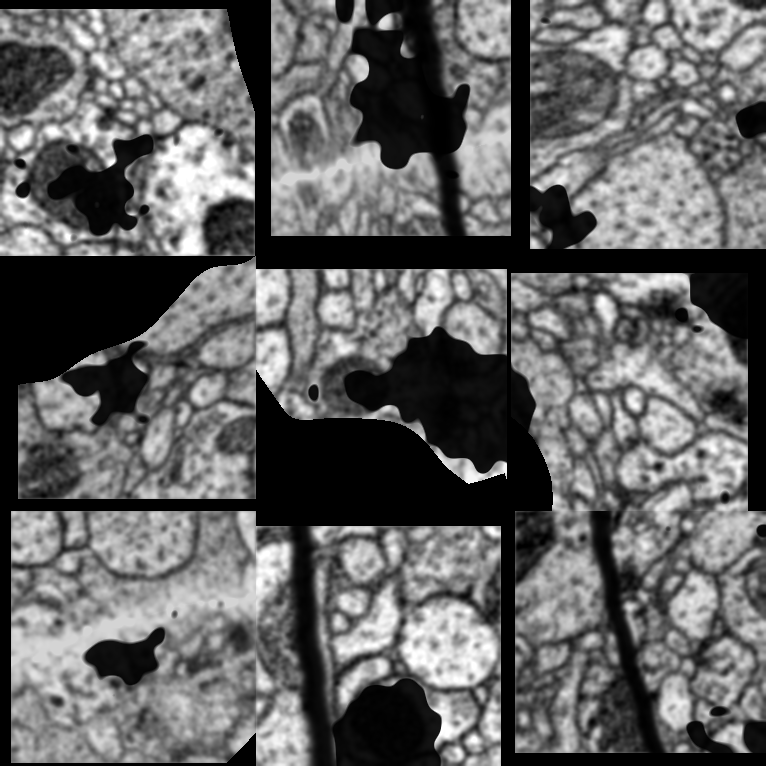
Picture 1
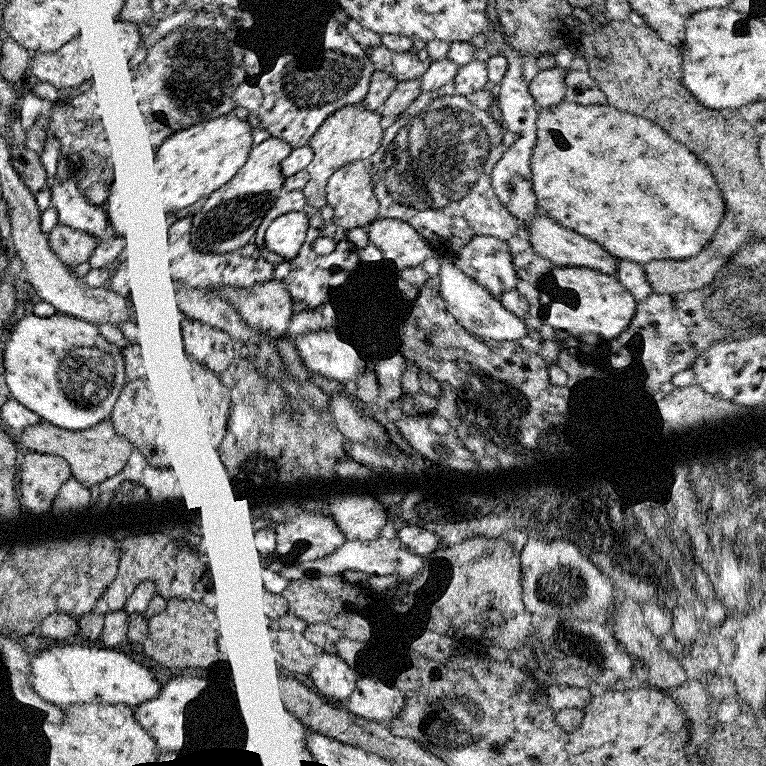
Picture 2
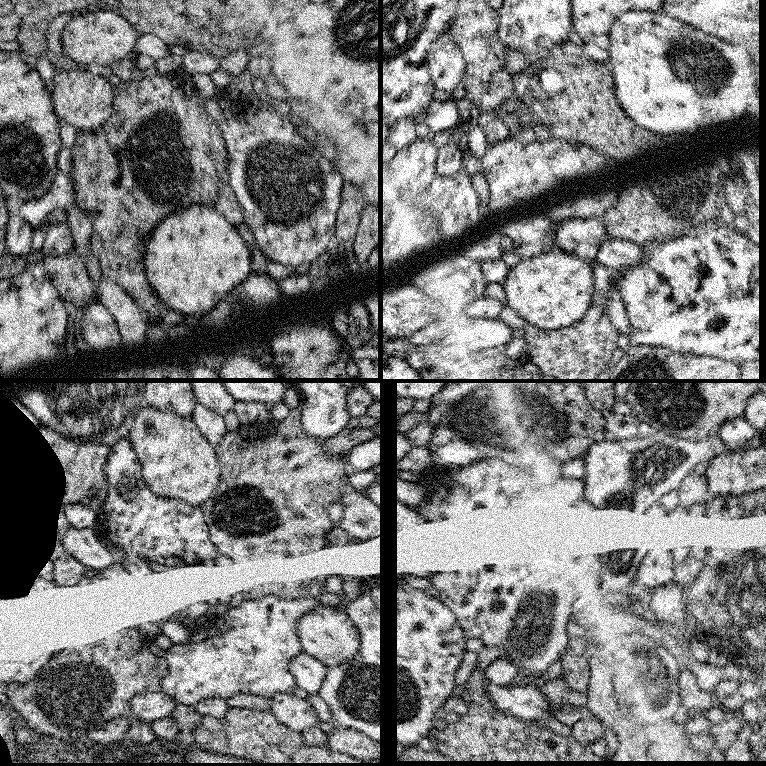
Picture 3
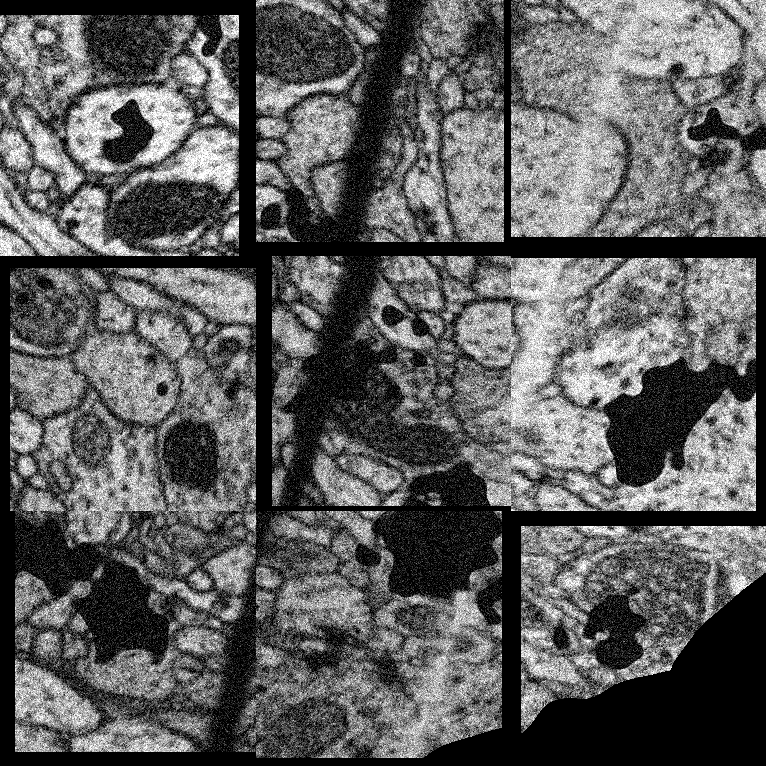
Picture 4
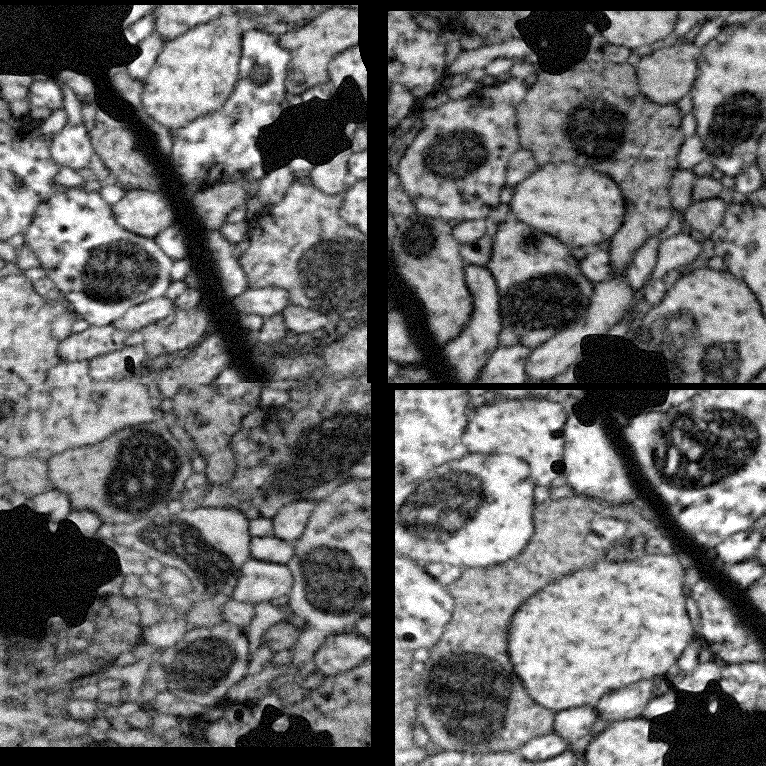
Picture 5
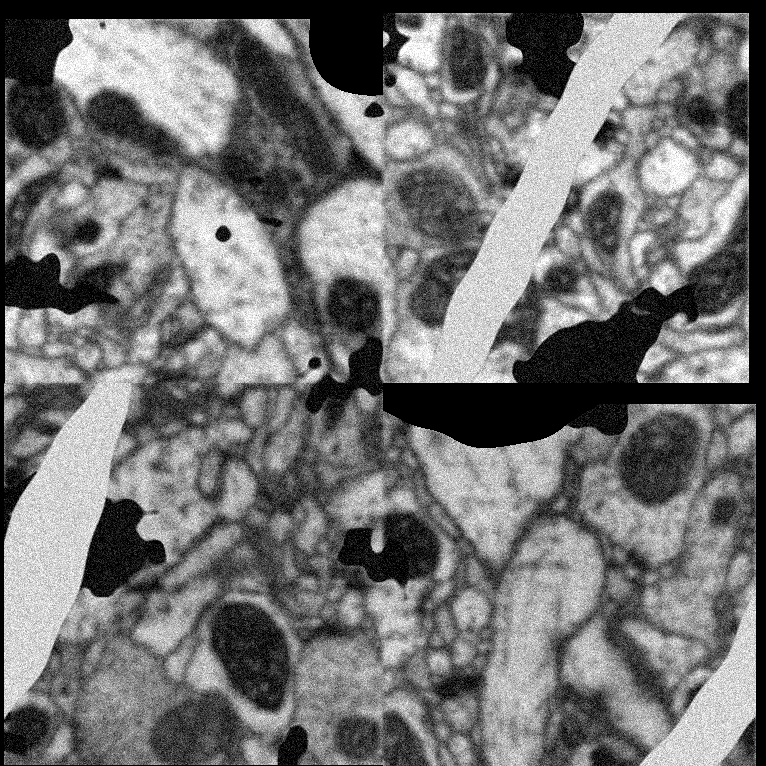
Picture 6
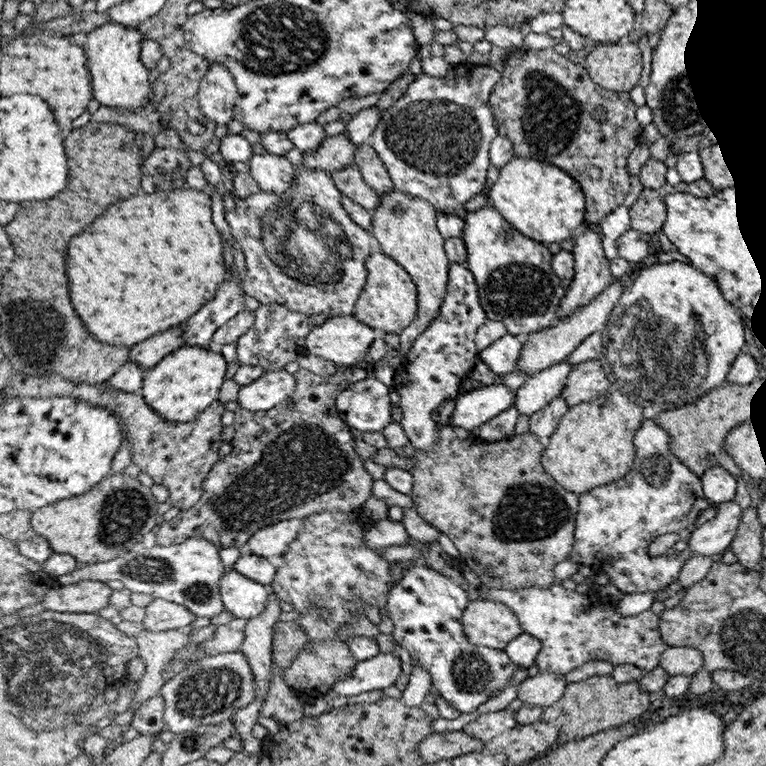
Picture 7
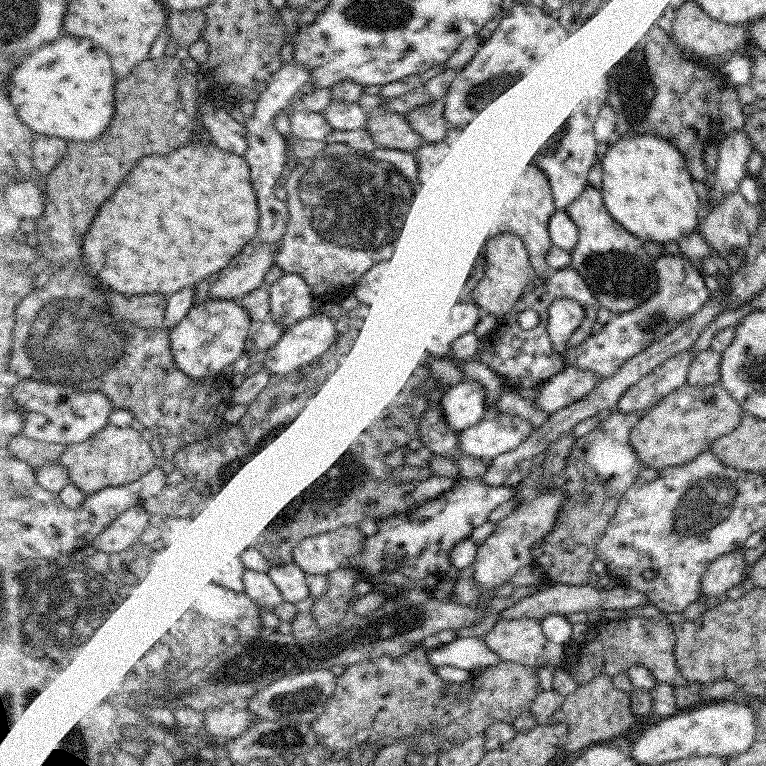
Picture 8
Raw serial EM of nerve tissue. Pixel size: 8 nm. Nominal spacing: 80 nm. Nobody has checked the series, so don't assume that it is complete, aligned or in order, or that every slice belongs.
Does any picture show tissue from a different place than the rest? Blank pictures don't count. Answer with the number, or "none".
6

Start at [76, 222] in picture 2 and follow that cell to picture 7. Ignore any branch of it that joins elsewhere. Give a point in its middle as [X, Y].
[592, 271]

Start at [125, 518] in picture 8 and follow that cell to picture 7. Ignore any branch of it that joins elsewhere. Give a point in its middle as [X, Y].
[90, 595]

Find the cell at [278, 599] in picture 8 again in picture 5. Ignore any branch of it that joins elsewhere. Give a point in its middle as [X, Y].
[261, 582]

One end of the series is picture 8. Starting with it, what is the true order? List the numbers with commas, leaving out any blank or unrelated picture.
8, 2, 4, 1, 7, 3, 5

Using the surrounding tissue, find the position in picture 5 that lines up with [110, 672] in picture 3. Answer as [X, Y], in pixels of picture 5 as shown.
[296, 258]

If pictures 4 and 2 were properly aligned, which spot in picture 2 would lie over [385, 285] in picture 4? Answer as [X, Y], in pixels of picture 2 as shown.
[458, 280]

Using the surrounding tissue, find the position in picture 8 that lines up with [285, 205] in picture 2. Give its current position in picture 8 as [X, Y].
[570, 283]

